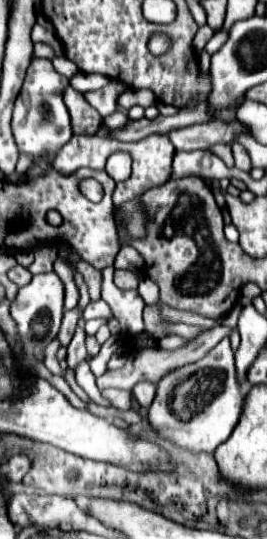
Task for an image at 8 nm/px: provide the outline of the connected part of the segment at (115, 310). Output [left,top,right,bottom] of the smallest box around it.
[102,266,144,336]

